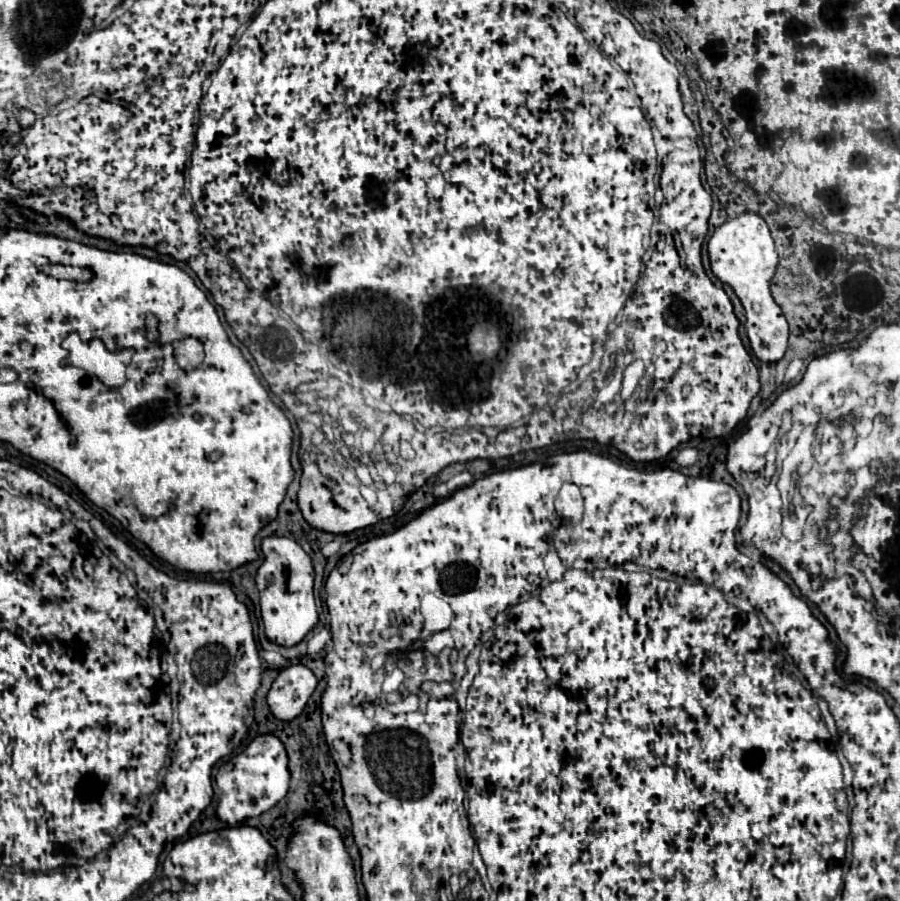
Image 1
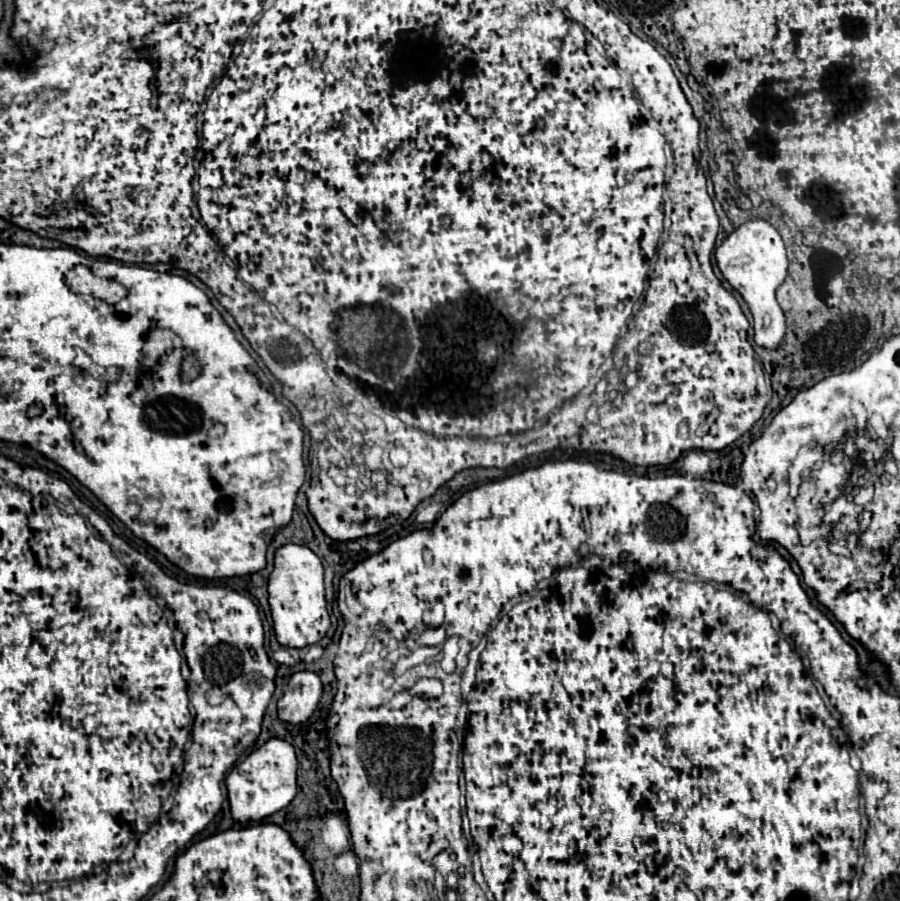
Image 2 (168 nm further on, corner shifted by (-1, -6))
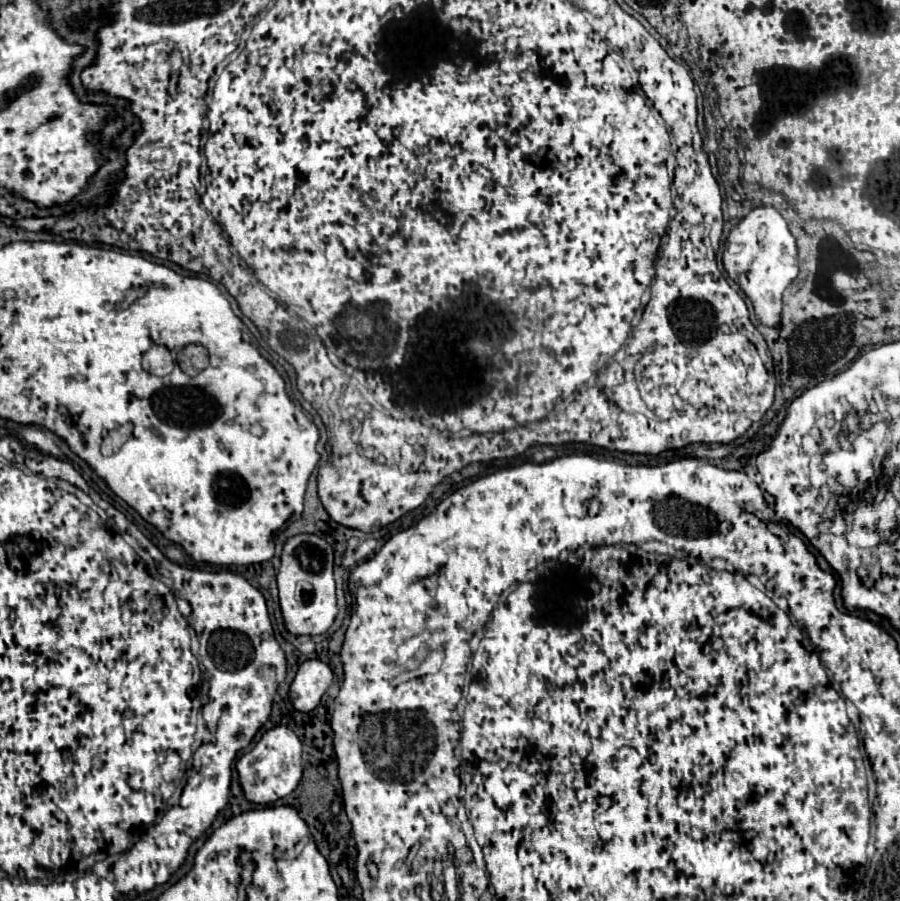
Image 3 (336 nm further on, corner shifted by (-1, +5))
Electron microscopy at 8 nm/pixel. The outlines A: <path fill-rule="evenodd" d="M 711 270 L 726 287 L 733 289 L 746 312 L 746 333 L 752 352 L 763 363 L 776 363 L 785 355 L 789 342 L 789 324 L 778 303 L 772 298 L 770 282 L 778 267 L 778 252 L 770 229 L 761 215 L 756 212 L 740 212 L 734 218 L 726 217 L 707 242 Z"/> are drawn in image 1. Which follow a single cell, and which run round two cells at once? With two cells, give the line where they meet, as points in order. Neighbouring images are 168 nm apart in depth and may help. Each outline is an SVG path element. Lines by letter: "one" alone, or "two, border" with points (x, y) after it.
A: one

